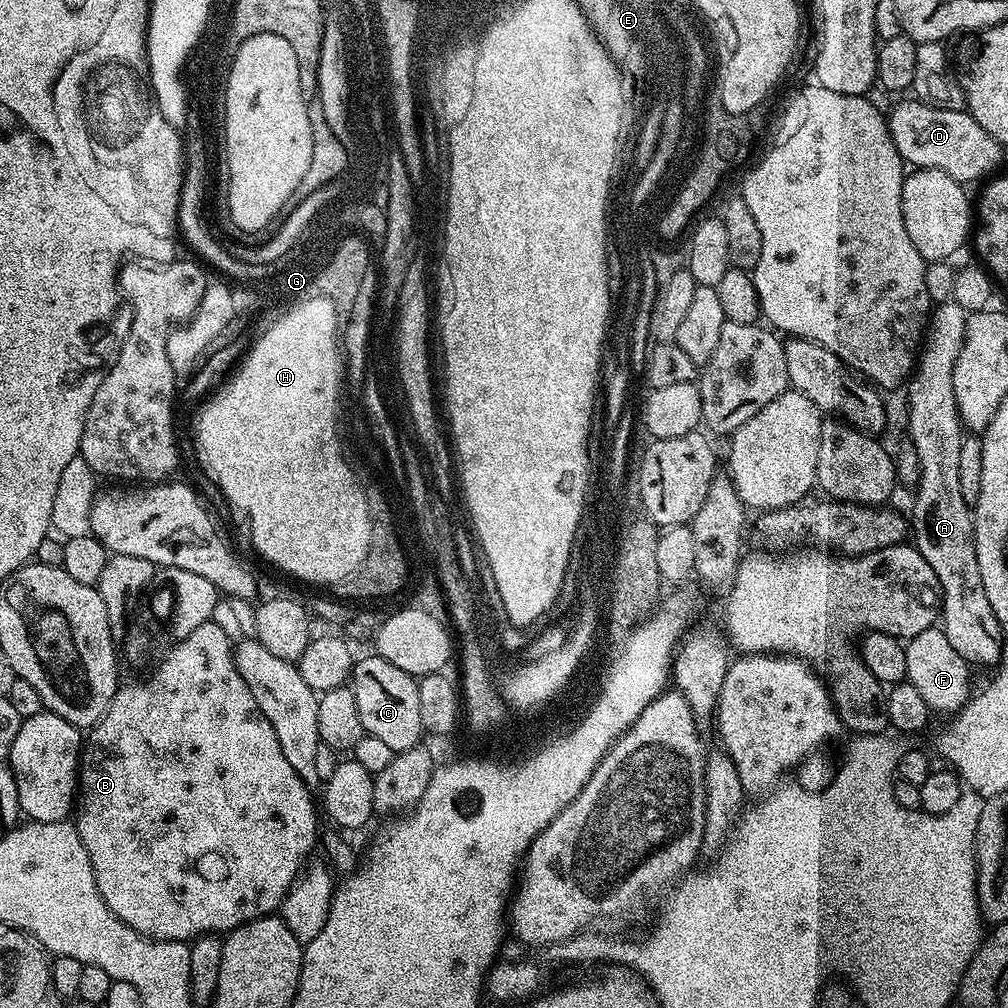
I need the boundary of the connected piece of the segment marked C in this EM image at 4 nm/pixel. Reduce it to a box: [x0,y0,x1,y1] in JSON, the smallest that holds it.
[350,654,421,754]

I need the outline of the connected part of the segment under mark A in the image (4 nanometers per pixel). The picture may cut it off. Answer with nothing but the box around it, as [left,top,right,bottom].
[906,300,1005,666]

